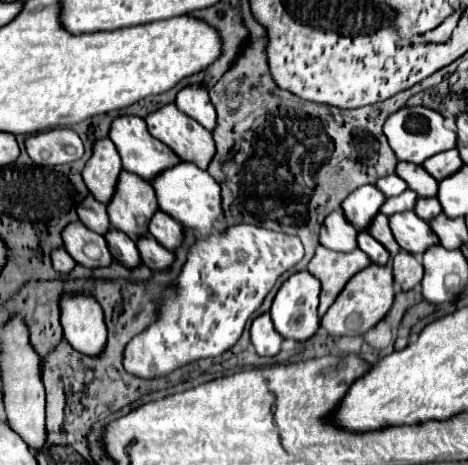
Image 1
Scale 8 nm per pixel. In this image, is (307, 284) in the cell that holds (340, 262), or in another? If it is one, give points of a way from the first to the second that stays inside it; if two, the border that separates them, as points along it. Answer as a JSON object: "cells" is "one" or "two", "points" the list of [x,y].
{"cells":"two","points":[[306,270],[309,271],[309,273],[311,273],[313,277],[316,277],[321,284],[320,305],[318,308],[318,318],[320,318]]}

